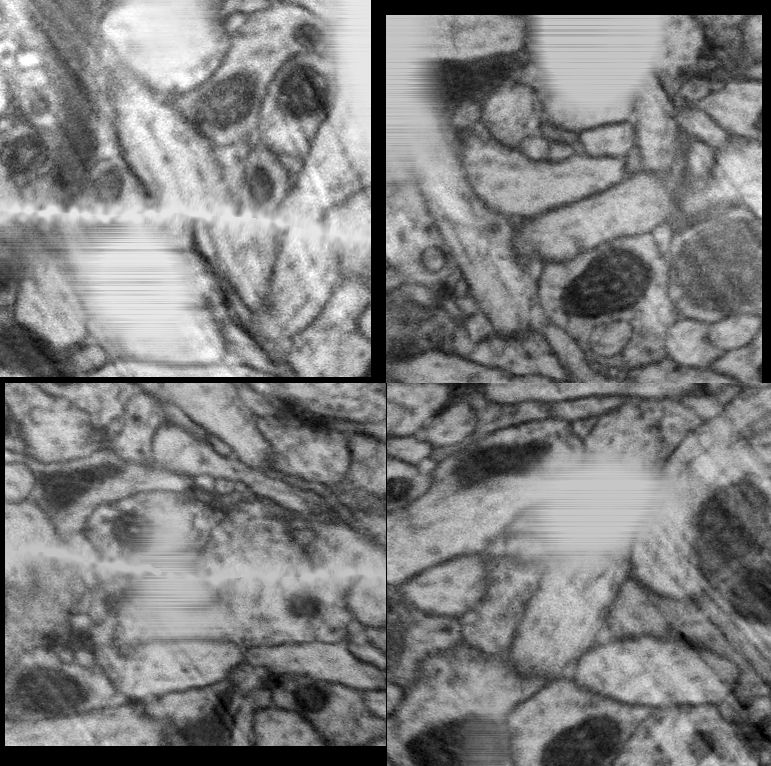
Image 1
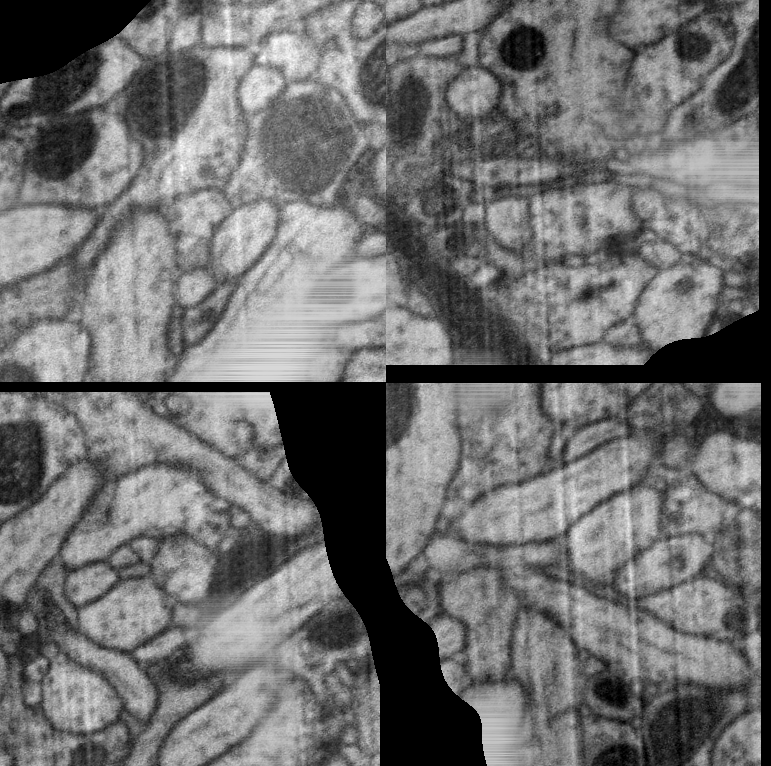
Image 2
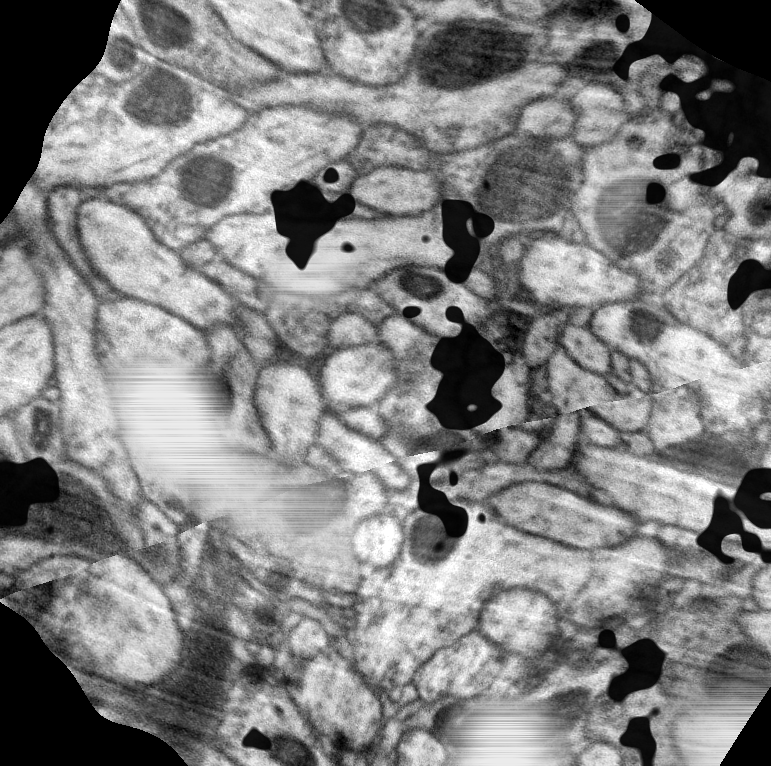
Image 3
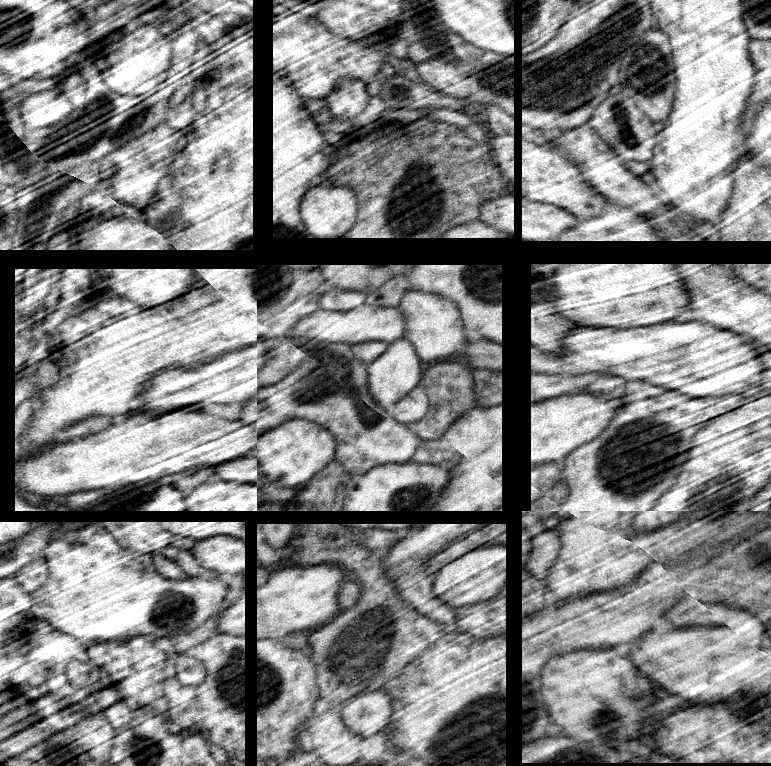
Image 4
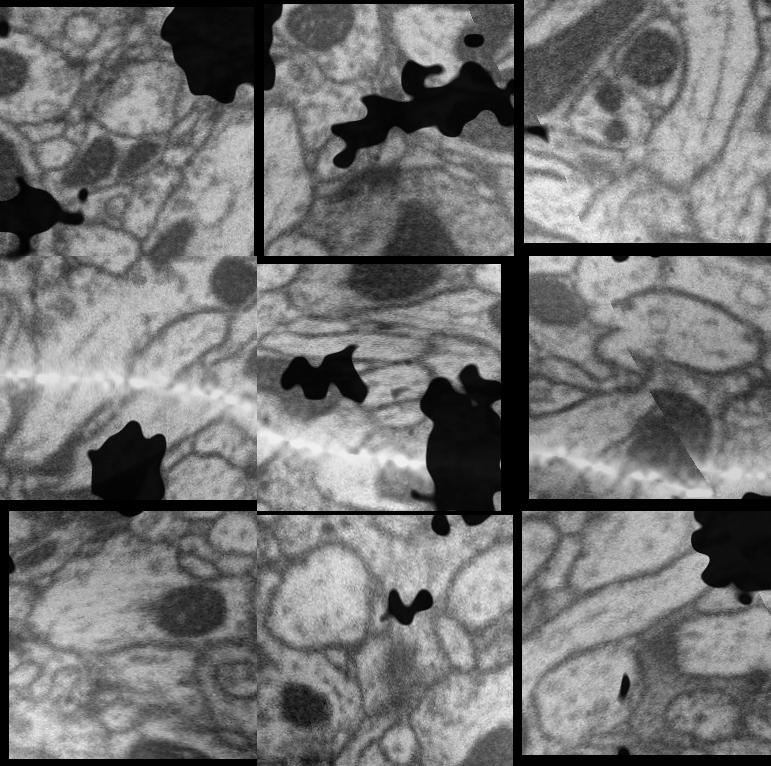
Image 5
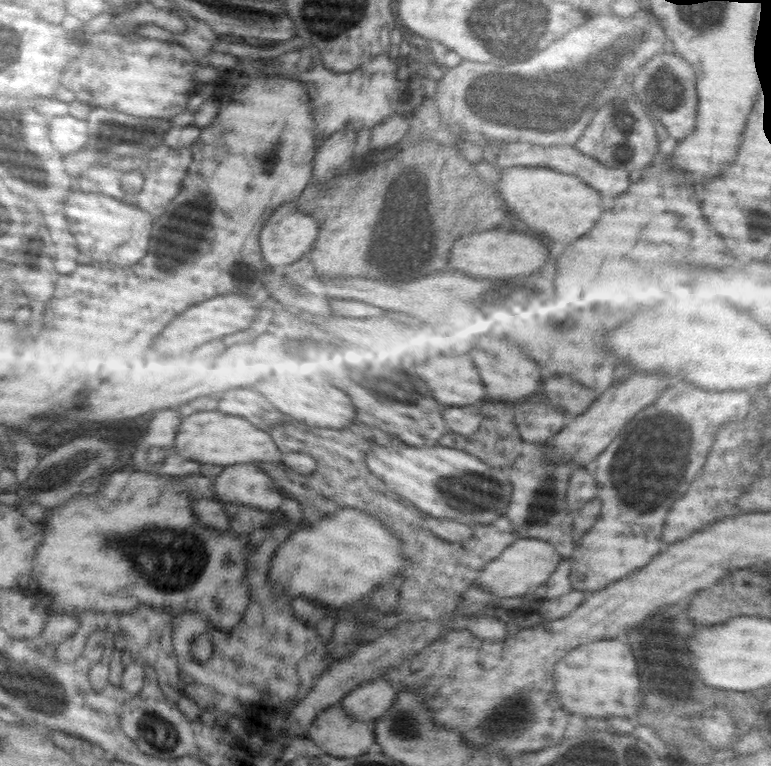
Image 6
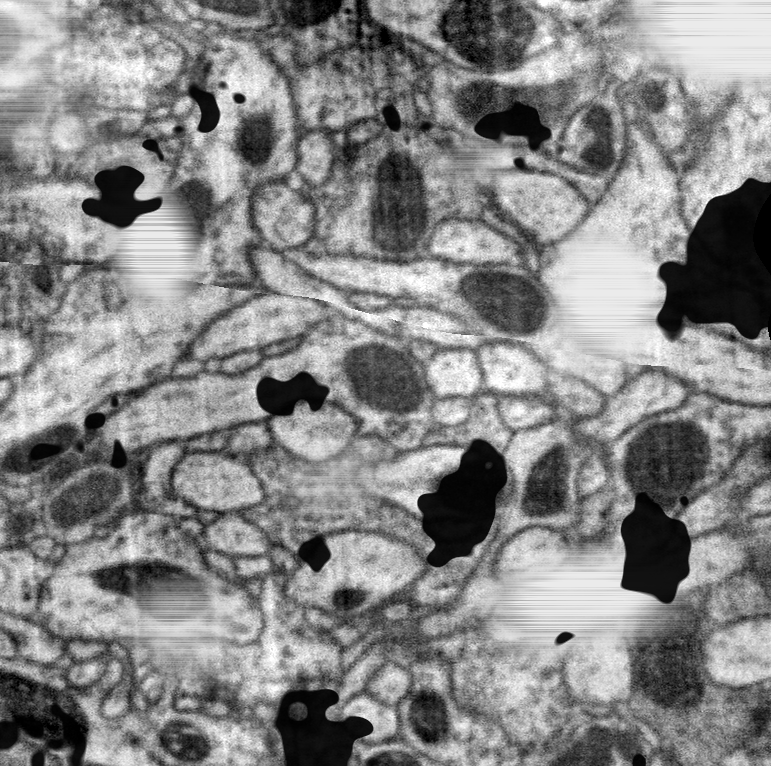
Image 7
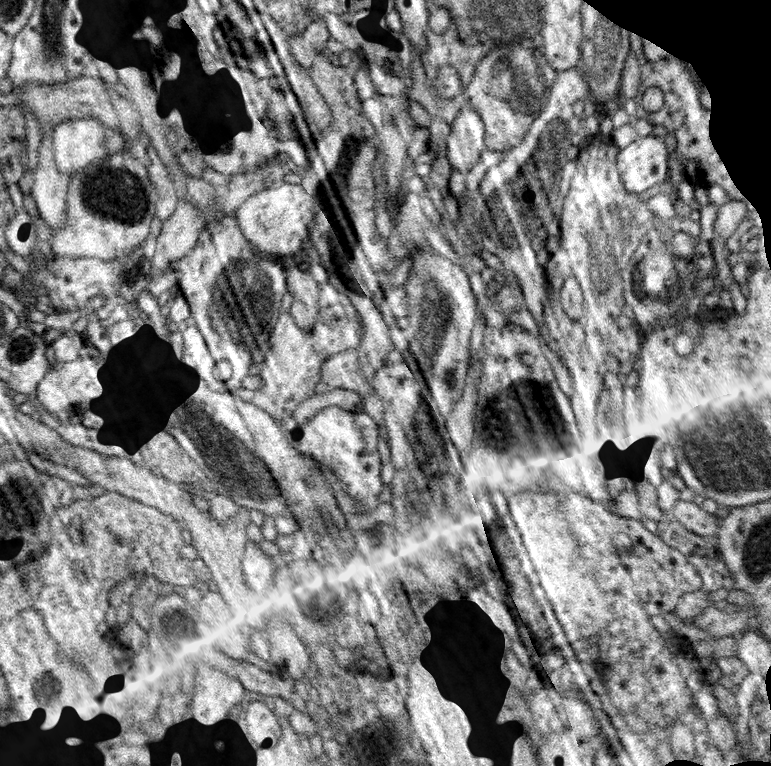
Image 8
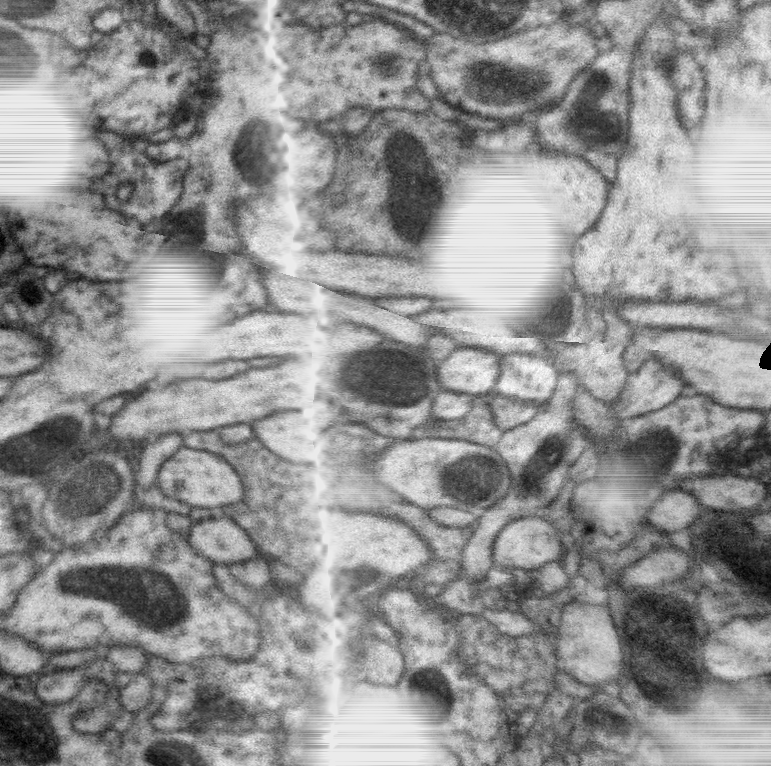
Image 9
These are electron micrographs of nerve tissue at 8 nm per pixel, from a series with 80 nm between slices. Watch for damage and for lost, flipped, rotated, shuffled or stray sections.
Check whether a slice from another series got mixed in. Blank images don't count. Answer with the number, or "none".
8

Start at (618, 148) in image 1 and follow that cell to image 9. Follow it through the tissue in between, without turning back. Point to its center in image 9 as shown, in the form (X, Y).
(222, 539)

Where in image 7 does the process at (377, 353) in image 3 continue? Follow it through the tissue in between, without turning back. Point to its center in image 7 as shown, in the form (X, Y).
(455, 374)

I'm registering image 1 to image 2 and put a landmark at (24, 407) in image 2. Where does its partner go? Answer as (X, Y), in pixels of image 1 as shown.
(571, 322)

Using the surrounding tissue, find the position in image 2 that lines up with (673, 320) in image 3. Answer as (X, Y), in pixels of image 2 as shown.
(118, 478)

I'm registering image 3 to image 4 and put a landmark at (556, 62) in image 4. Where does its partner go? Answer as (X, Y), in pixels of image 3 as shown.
(65, 533)

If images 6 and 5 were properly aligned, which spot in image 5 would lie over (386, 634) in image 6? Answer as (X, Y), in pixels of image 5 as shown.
(398, 677)

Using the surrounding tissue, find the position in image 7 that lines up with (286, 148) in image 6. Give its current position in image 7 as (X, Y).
(270, 136)

